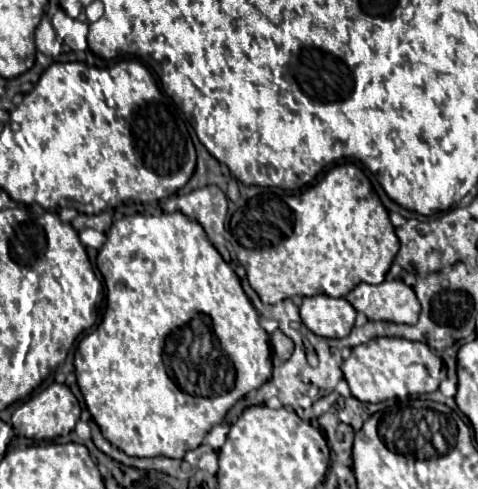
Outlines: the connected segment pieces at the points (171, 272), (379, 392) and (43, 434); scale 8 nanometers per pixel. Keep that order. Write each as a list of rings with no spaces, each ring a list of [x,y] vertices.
[[[162,213],[158,217],[154,215],[128,215],[110,227],[106,233],[106,243],[98,251],[96,265],[104,277],[106,283],[106,313],[98,327],[86,335],[80,345],[78,345],[78,355],[74,357],[74,367],[76,367],[76,379],[80,385],[80,391],[84,395],[84,403],[88,411],[92,413],[94,421],[98,423],[102,435],[114,445],[120,447],[126,455],[132,457],[174,457],[182,459],[188,451],[196,449],[204,435],[218,423],[224,421],[228,409],[240,401],[248,391],[258,389],[272,377],[272,347],[270,347],[270,337],[268,333],[260,327],[258,323],[258,313],[252,307],[250,299],[246,297],[238,275],[232,271],[232,267],[222,259],[222,255],[216,251],[216,247],[210,243],[204,227],[198,221],[188,219],[182,213]]]
[[[378,337],[354,347],[352,355],[342,363],[342,373],[356,399],[380,403],[392,397],[410,398],[436,391],[446,377],[446,365],[426,343],[400,337]]]
[[[52,383],[44,391],[40,391],[36,397],[30,397],[24,401],[14,413],[12,413],[12,427],[16,435],[30,437],[30,439],[54,439],[60,435],[68,435],[76,421],[80,419],[80,405],[74,393],[60,383]]]

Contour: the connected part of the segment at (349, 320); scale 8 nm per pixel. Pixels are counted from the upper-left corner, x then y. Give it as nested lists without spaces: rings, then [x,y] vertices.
[[[328,295],[304,297],[300,305],[302,323],[318,337],[348,337],[354,327],[356,309],[346,299]]]

